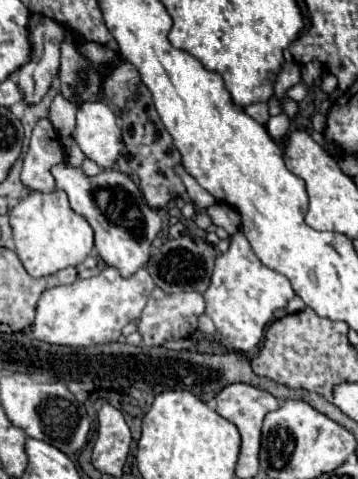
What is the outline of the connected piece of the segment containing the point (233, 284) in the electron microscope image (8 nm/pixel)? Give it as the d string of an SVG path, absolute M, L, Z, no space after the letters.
M241 231L229 235L227 253L215 259L215 269L211 275L209 289L203 293L207 303L207 315L213 319L221 341L233 351L247 353L257 347L263 337L265 325L273 319L277 309L285 309L291 297L295 297L289 279L281 273L265 267L253 253L249 241Z

